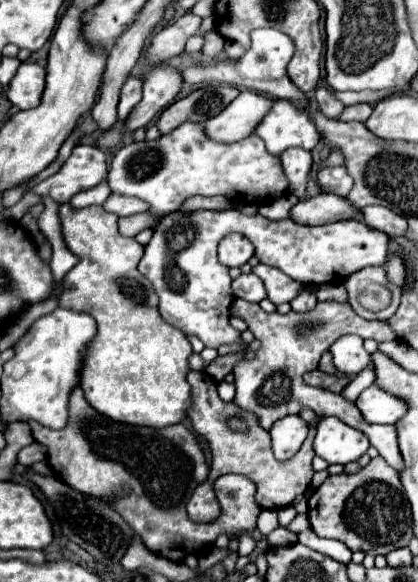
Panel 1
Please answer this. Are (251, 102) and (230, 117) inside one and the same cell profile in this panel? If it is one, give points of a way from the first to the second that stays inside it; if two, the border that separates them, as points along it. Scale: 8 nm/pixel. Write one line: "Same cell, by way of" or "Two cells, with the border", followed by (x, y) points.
Same cell, by way of (239, 112)

